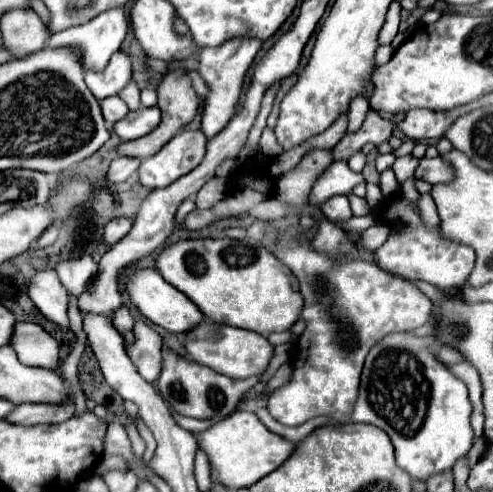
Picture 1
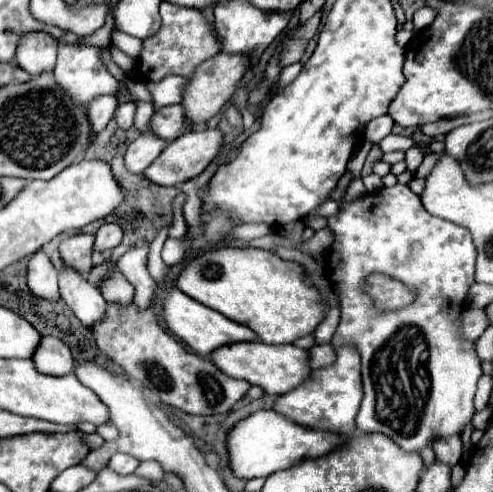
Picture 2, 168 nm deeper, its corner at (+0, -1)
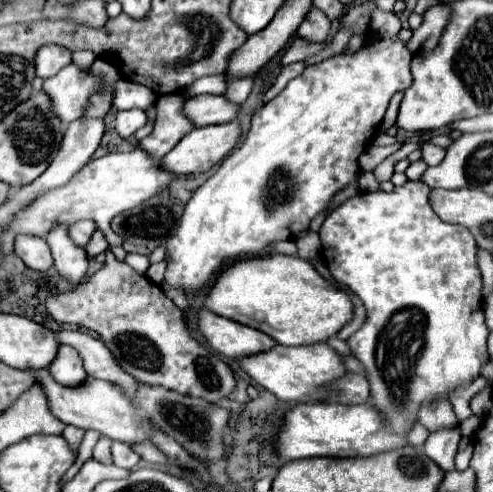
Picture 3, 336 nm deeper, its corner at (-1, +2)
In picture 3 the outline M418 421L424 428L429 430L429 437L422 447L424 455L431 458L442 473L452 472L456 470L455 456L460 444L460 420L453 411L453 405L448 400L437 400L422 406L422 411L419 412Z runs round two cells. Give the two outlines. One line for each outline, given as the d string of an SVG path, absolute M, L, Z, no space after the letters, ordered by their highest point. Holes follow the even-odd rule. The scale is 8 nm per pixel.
M437 400L422 406L418 421L429 433L460 427L460 420L448 400Z
M460 427L438 430L429 434L422 447L424 455L431 458L442 473L456 470L455 456L461 440Z

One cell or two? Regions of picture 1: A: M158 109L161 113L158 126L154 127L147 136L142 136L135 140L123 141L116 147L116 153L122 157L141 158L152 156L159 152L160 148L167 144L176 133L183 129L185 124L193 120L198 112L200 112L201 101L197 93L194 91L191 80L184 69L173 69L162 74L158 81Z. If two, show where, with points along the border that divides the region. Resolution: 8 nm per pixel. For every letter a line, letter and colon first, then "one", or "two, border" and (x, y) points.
A: one

